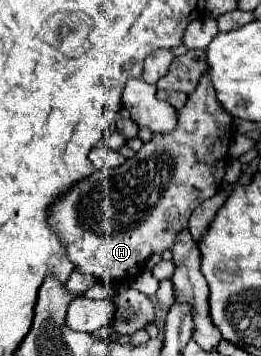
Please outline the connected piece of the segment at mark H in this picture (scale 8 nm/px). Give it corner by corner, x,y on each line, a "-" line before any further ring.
204,75
194,93
188,95
188,101
186,105
176,111
176,119
178,119
178,125
170,131
170,133
152,133
152,139
148,143
142,145
142,149
138,149
134,153
134,157
126,159
124,165
120,167
114,167
114,169
102,169
102,171
94,171
90,177
78,181
66,195
62,195
54,205
52,205
52,215
48,217
48,223
52,223
52,229
56,233
60,233
60,239
64,239
64,245
66,245
66,251
68,251
68,259
74,263
74,267
80,271
80,273
88,273
88,275
94,275
98,283
102,285
126,285
126,283
132,283
132,279
142,271
140,265
152,255
152,253
162,253
166,249
172,247
174,243
174,237
176,237
176,231
180,231
180,227
188,227
188,217
190,213
206,199
210,199
212,195
218,193
218,187
220,187
220,181
224,177
224,169
226,169
226,161
228,161
228,145
230,145
230,139
232,139
232,117
226,115
226,111
220,107
218,99
216,99
216,93
212,91
212,83
208,83
208,75

